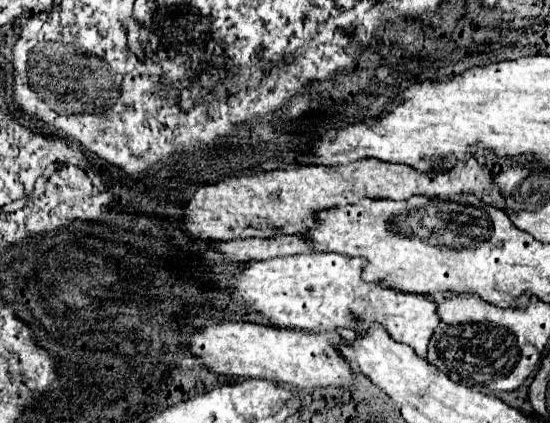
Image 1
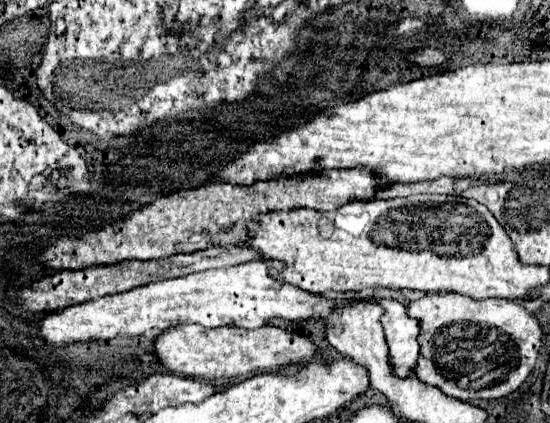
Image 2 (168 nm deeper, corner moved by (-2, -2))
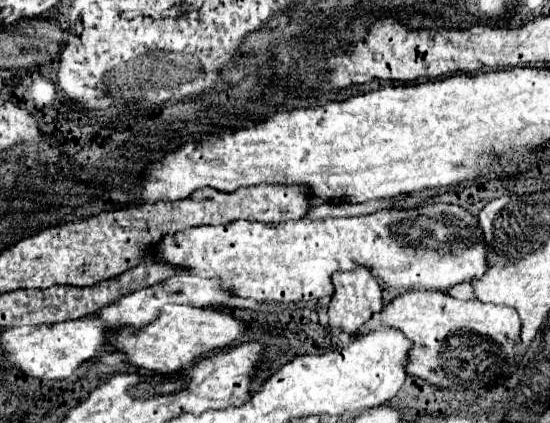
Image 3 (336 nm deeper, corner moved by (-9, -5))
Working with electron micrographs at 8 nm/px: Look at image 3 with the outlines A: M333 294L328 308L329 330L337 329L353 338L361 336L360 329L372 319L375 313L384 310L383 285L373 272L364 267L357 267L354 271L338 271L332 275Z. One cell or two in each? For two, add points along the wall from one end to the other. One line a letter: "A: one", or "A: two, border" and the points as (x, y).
A: one

